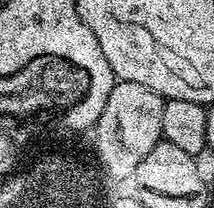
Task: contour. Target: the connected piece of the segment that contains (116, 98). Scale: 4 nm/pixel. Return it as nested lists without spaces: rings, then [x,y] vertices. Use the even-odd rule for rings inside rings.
[[[119,80],[112,87],[97,121],[100,124],[97,130],[100,135],[100,157],[112,175],[126,175],[132,165],[138,165],[142,157],[146,157],[154,145],[161,142],[161,113],[164,104],[163,96],[138,82]]]

